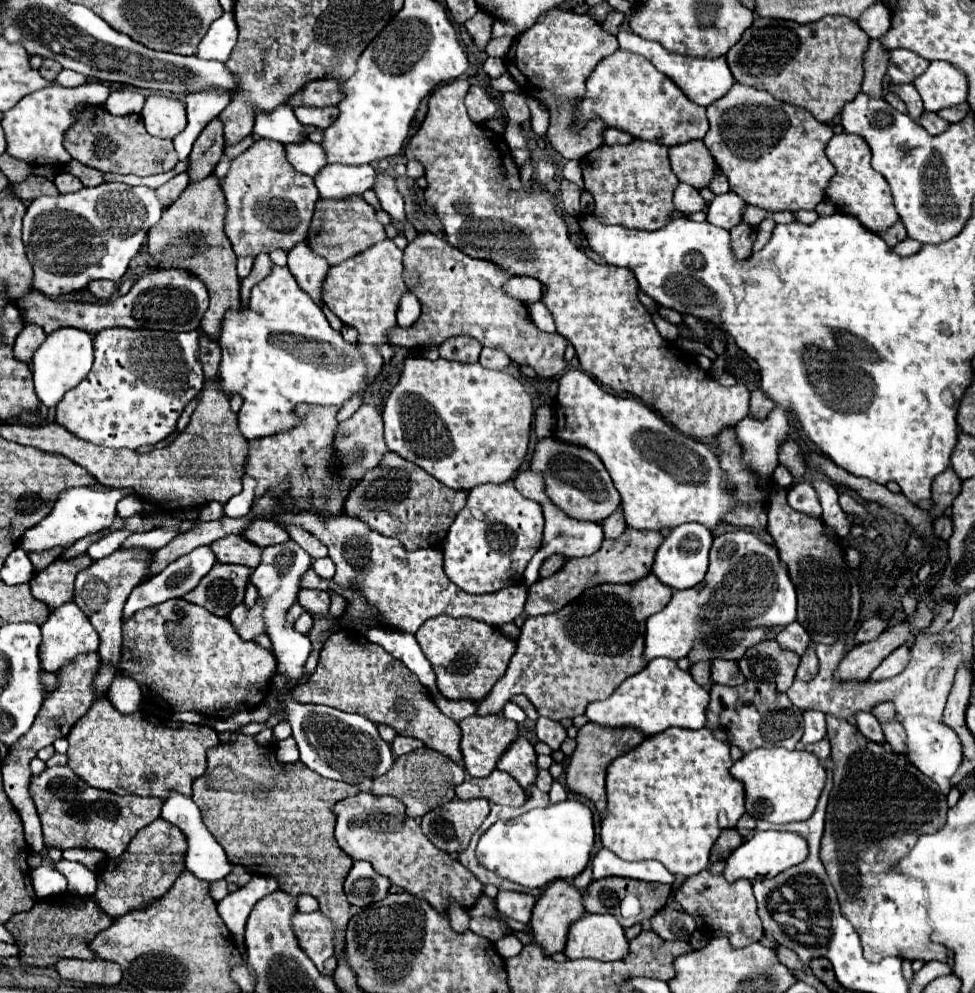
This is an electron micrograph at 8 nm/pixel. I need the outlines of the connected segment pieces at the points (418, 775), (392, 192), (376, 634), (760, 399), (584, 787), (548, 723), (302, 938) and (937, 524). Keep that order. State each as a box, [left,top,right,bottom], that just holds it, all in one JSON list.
[[372,747,464,819],[374,171,404,221],[356,625,436,693],[750,389,774,419],[566,721,644,813],[536,717,566,751],[292,911,338,977],[934,515,952,541]]

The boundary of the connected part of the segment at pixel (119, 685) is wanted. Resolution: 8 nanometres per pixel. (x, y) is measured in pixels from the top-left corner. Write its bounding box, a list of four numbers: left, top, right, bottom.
[108,671,142,715]

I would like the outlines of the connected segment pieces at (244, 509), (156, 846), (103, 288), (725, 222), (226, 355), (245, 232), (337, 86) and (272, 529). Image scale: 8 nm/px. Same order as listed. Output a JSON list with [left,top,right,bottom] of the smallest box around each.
[[224,493,248,515],[94,819,186,917],[88,281,116,301],[708,191,746,231],[218,267,368,440],[222,139,318,257],[288,79,344,107],[242,519,290,547]]

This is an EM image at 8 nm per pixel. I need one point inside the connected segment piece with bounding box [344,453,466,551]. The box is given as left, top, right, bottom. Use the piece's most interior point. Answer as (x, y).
(398, 499)

